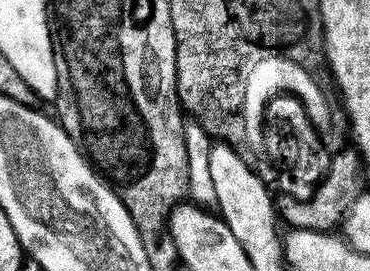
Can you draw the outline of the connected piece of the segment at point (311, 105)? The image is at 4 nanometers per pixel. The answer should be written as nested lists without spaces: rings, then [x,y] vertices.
[[[274,53],[267,54],[265,59],[251,70],[246,81],[246,95],[240,112],[245,117],[248,141],[255,151],[264,149],[264,113],[267,103],[278,95],[293,95],[299,98],[306,112],[307,122],[313,124],[316,133],[325,137],[331,129],[331,113],[333,106],[327,101],[325,93],[314,81],[315,76],[307,72],[293,58],[280,57]]]

